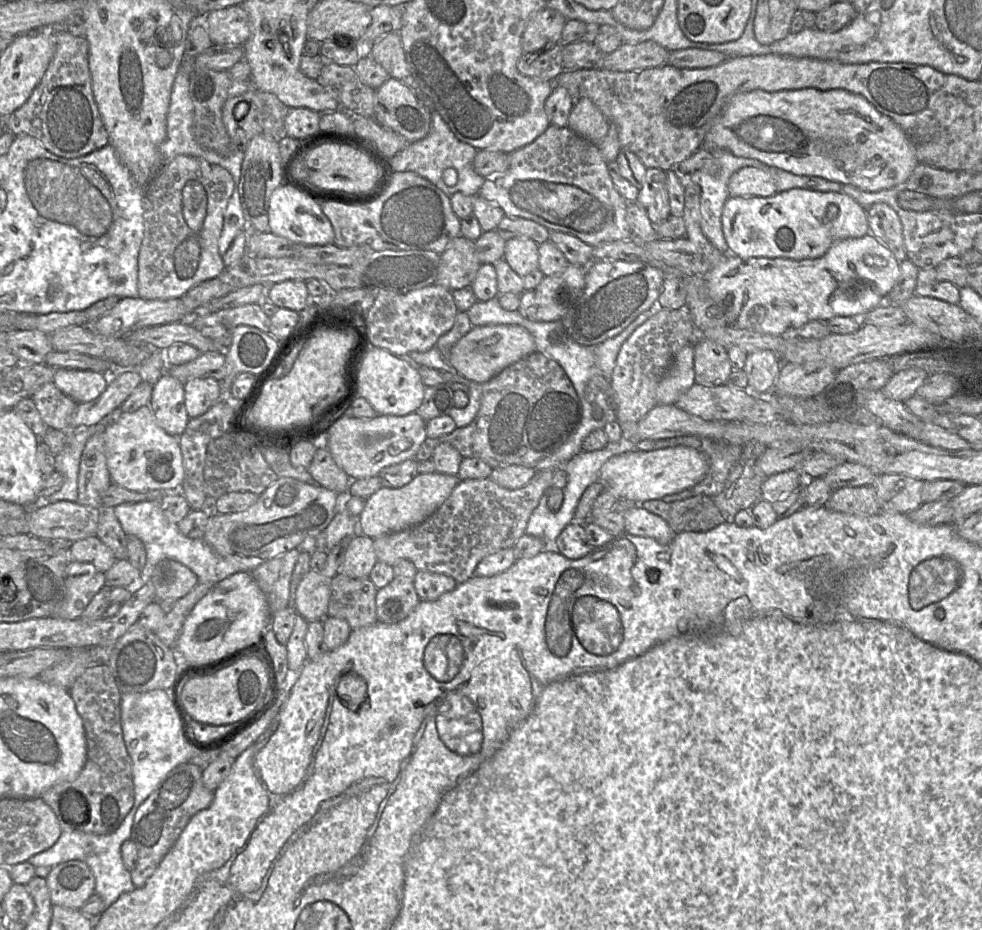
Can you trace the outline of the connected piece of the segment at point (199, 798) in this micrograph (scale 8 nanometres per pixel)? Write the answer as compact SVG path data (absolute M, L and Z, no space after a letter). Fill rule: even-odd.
M192 763L181 764L173 769L157 786L157 788L139 806L131 831L131 839L138 851L135 869L131 871L131 879L136 888L141 888L153 875L165 855L173 847L189 820L199 811L208 808L214 799L214 791L207 789L202 782L203 769Z

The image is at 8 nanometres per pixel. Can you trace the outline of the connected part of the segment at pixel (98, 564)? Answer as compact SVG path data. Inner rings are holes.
M97 536L78 540L69 549L70 560L86 562L105 573L117 561L113 552Z

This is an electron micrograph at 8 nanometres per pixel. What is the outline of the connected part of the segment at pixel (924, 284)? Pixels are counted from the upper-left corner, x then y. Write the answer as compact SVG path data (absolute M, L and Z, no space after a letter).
M935 268L919 270L915 294L950 304L959 304L960 301L960 289L953 283L940 279Z

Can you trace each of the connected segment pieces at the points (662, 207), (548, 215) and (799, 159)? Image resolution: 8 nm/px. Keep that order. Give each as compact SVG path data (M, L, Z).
M647 168L637 202L645 208L653 224L658 224L671 215L665 170Z
M550 124L533 142L509 153L508 157L508 170L503 174L485 178L478 193L478 196L499 205L505 215L533 220L550 231L573 235L592 247L602 242L633 239L627 222L628 202L613 184L608 163L598 145L579 136L568 126Z
M843 89L752 90L734 95L714 120L702 143L707 151L726 149L796 175L818 176L864 191L878 192L904 183L918 165L915 148L904 131L865 97Z

